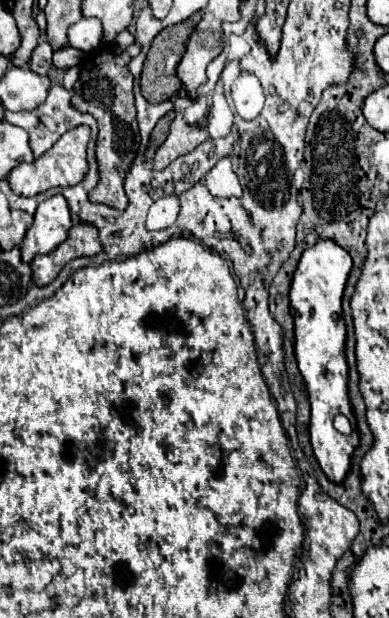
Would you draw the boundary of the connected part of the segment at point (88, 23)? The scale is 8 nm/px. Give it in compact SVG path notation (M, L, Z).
M82 17L68 29L68 45L84 53L96 49L100 45L100 39L102 39L102 23L98 21L98 17Z

